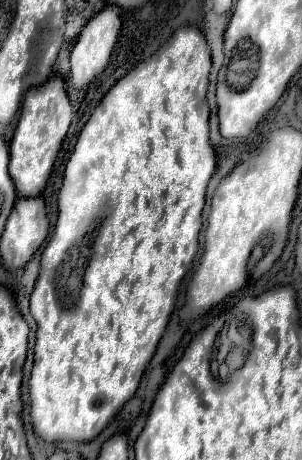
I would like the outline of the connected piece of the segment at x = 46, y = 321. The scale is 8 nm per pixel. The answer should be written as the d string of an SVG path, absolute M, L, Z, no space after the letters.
M184 25L174 31L174 35L148 59L138 63L128 75L124 75L102 99L102 103L92 111L88 123L80 131L78 143L66 163L62 189L58 193L58 223L46 245L40 261L40 277L30 297L30 315L38 323L36 345L34 345L34 367L30 377L30 419L34 433L44 441L92 441L118 413L122 405L136 393L142 373L152 359L156 345L168 325L170 313L174 311L178 285L184 275L190 271L196 249L198 249L198 233L202 227L200 215L204 209L204 197L208 181L216 169L216 155L208 137L208 115L210 109L206 105L206 89L210 75L212 59L208 43L200 29Z

